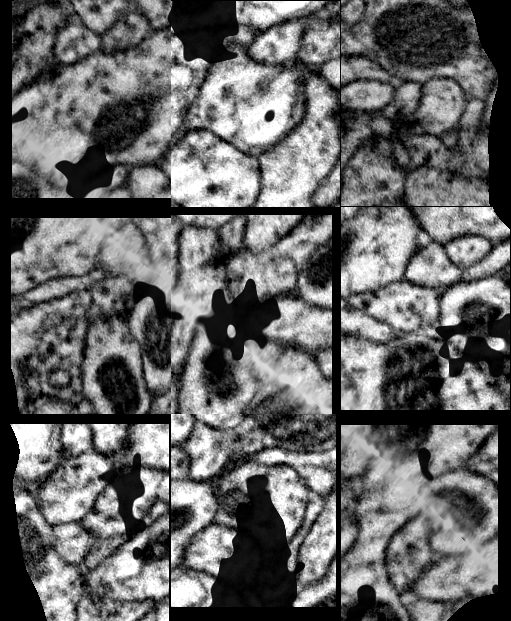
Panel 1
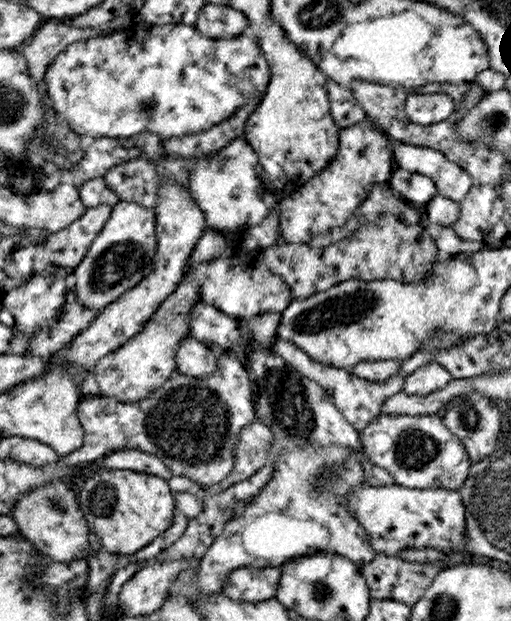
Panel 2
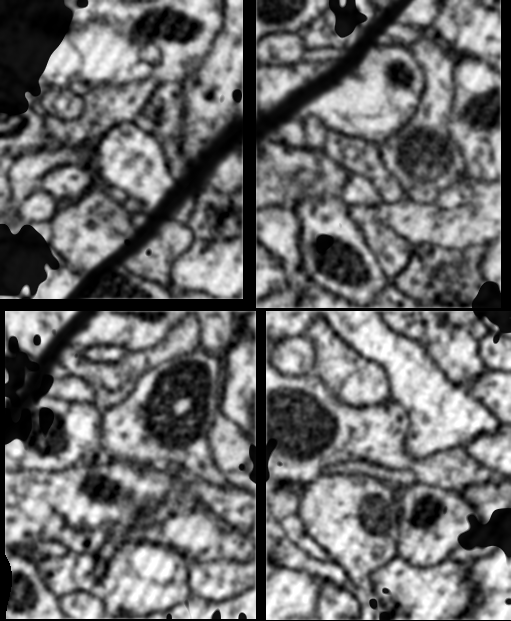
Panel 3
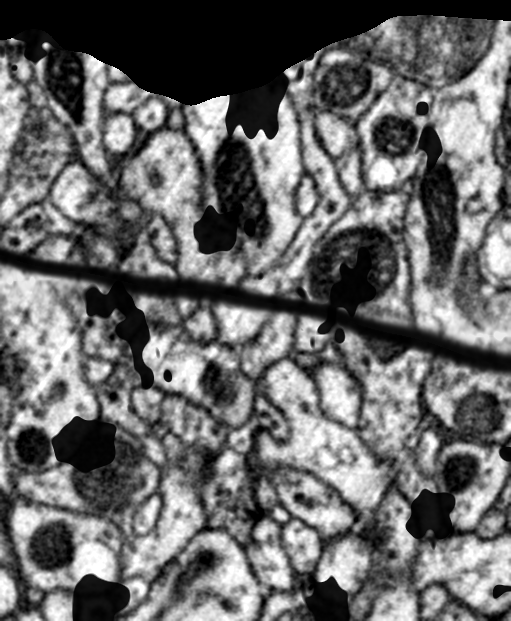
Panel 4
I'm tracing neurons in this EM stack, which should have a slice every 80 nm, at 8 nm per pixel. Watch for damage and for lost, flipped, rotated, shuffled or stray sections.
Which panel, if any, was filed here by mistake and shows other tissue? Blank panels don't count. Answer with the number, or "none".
none

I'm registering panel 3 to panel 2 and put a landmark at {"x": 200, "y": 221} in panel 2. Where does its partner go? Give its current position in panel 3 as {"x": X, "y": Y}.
{"x": 260, "y": 213}

